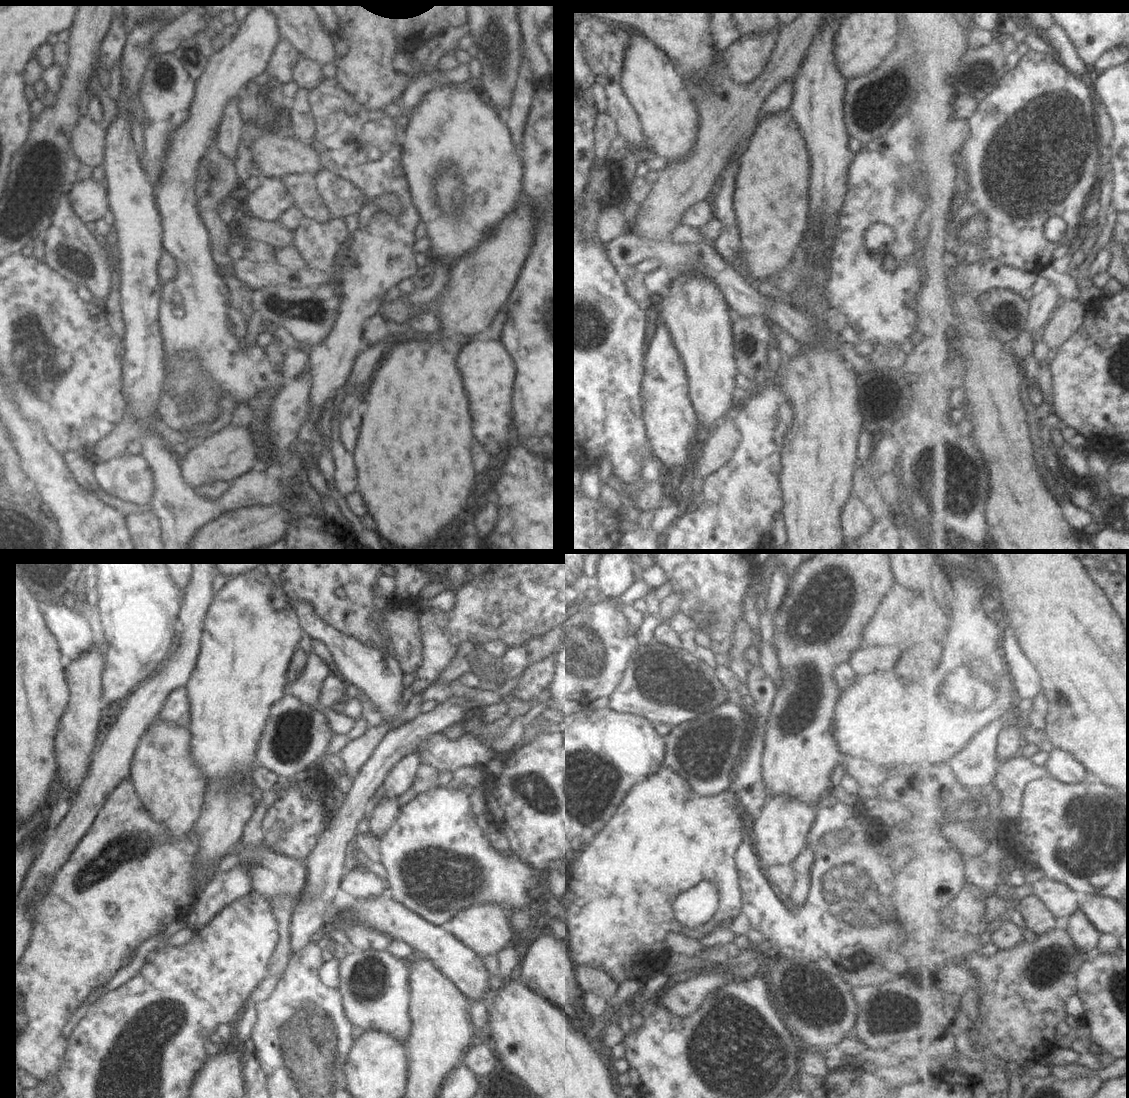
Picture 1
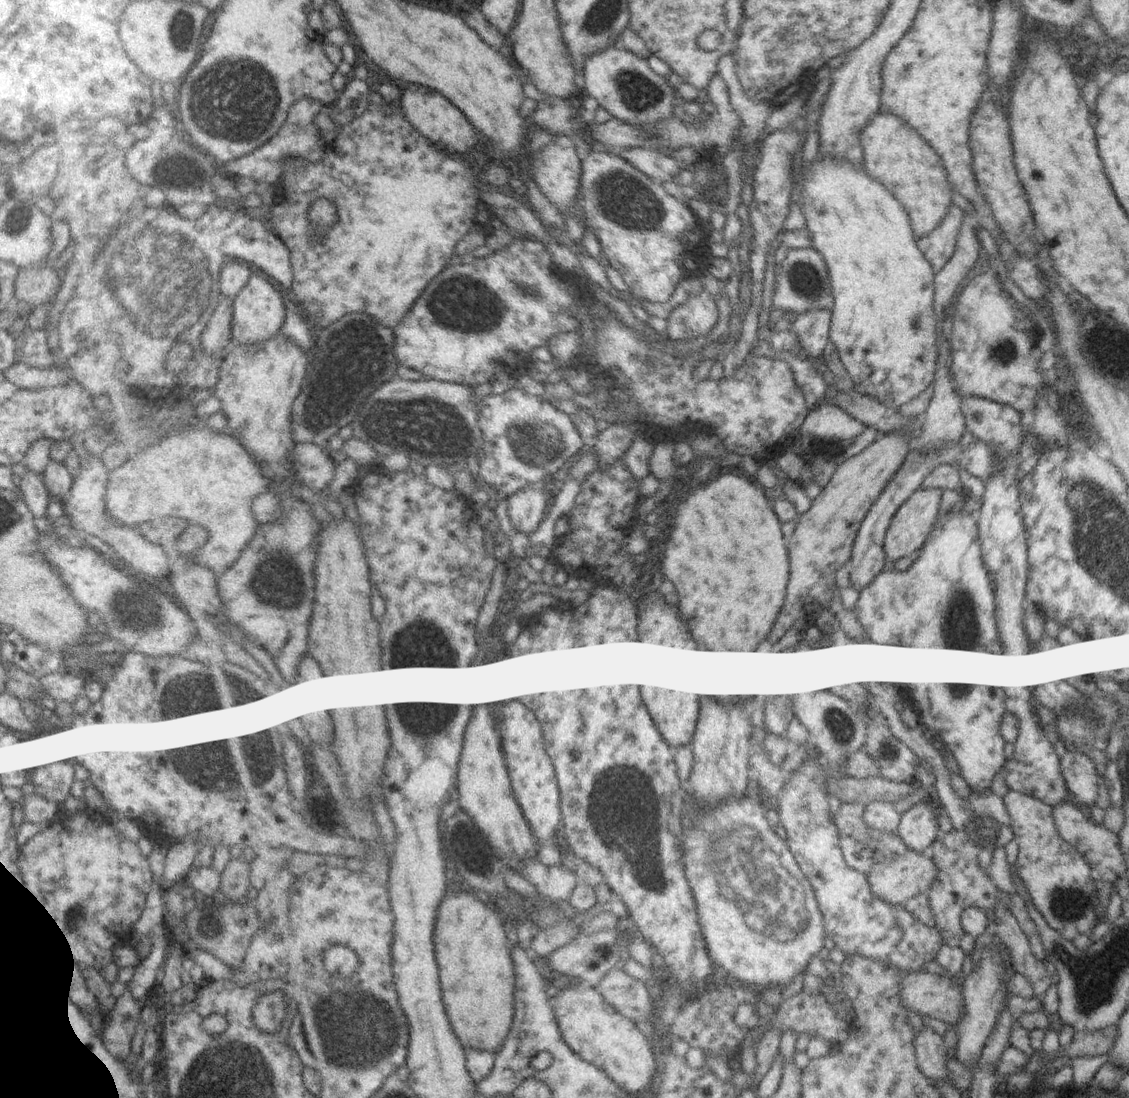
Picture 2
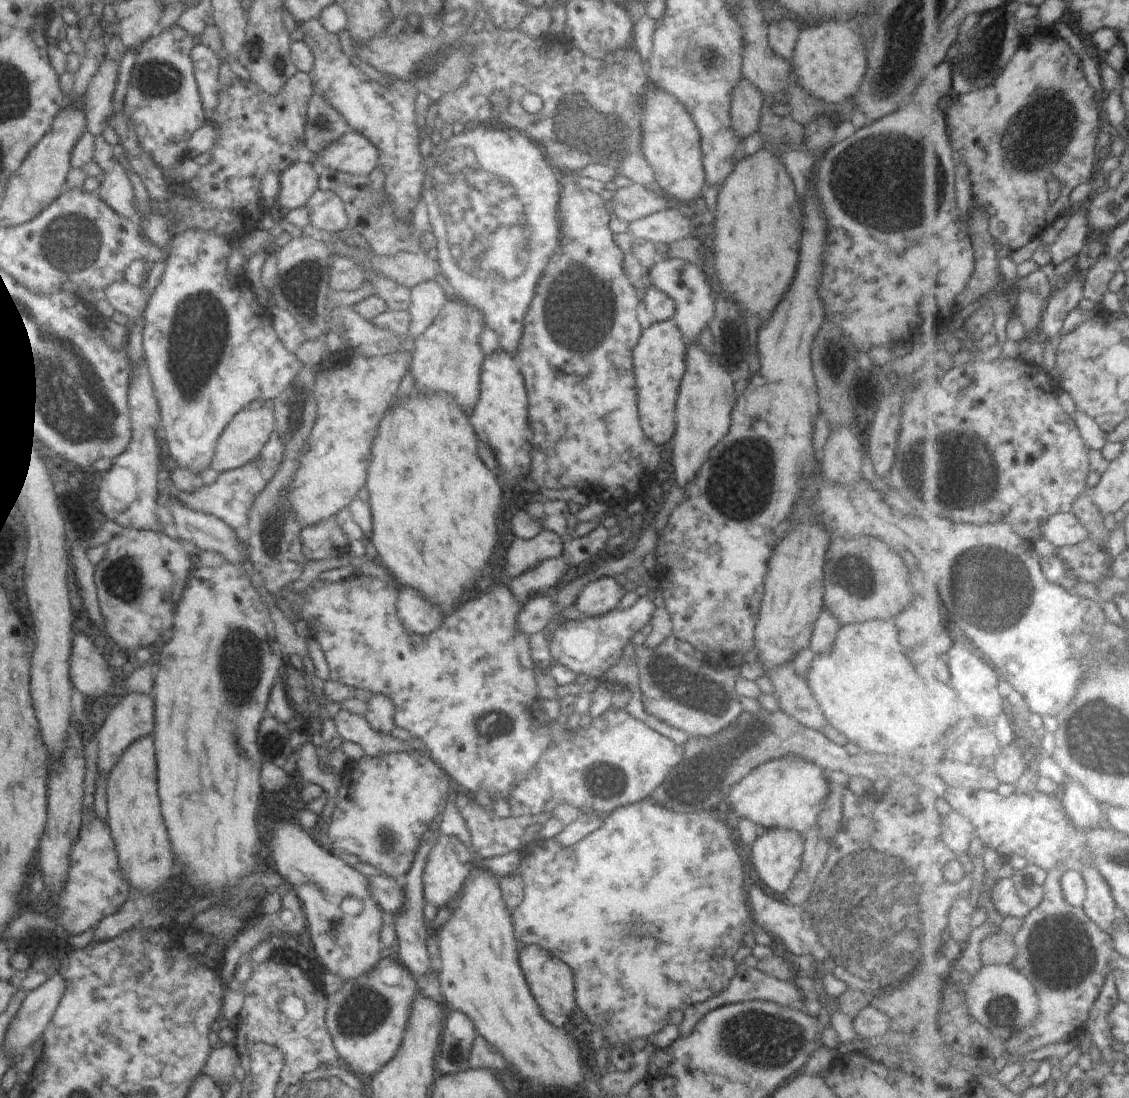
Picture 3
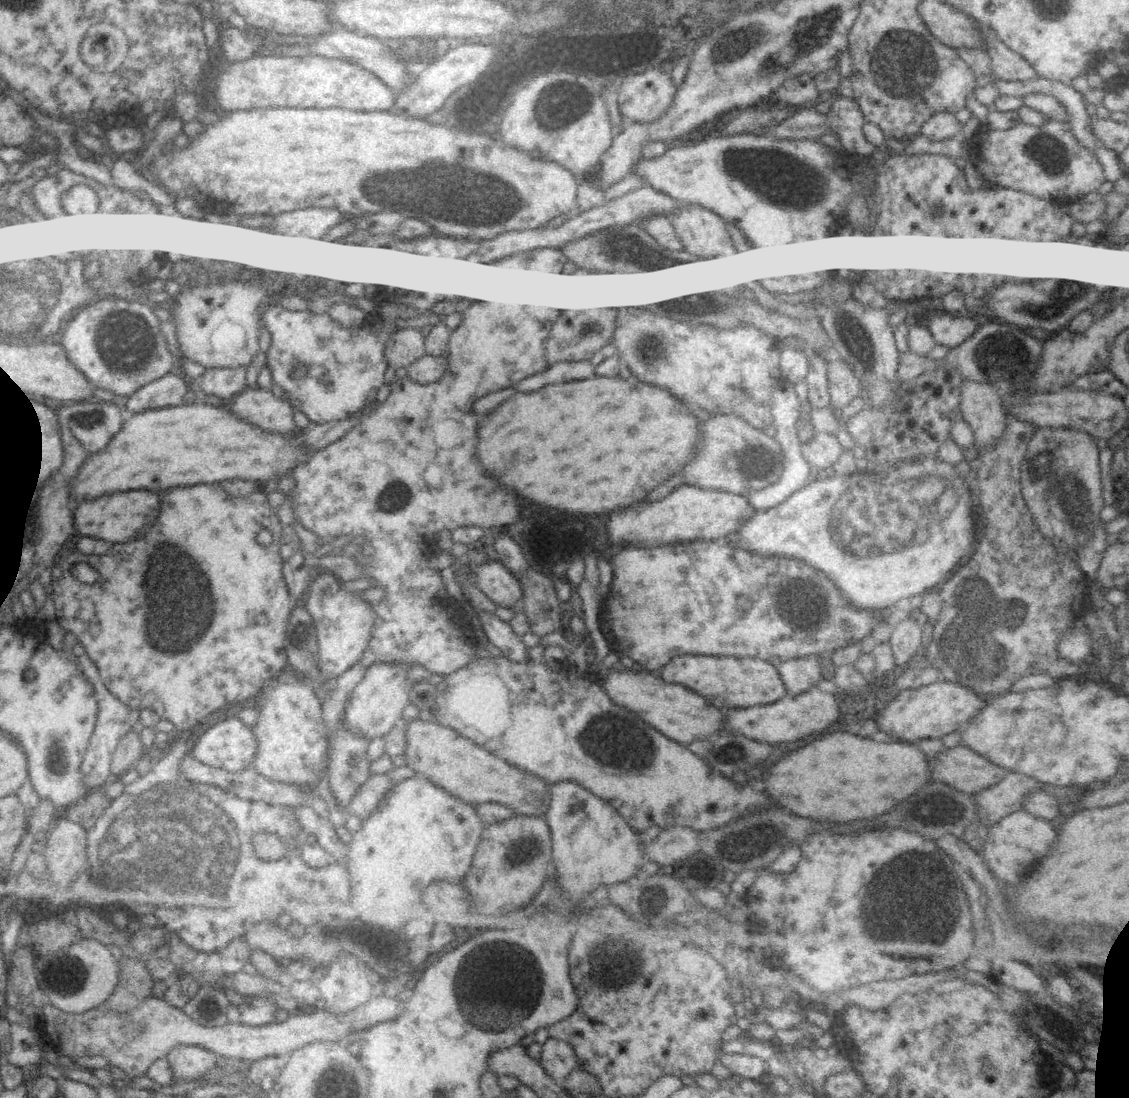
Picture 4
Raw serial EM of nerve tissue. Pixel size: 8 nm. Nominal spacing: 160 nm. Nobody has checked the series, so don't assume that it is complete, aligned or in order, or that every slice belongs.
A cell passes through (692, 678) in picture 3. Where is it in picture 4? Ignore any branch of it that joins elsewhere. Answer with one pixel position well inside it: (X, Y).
(377, 701)

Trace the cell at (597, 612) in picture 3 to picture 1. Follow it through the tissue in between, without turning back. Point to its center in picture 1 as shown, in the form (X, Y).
(617, 574)

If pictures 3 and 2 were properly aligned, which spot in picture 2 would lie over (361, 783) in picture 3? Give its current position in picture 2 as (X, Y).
(700, 260)

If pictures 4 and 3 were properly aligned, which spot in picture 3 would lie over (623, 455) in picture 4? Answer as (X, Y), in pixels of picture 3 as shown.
(450, 498)

